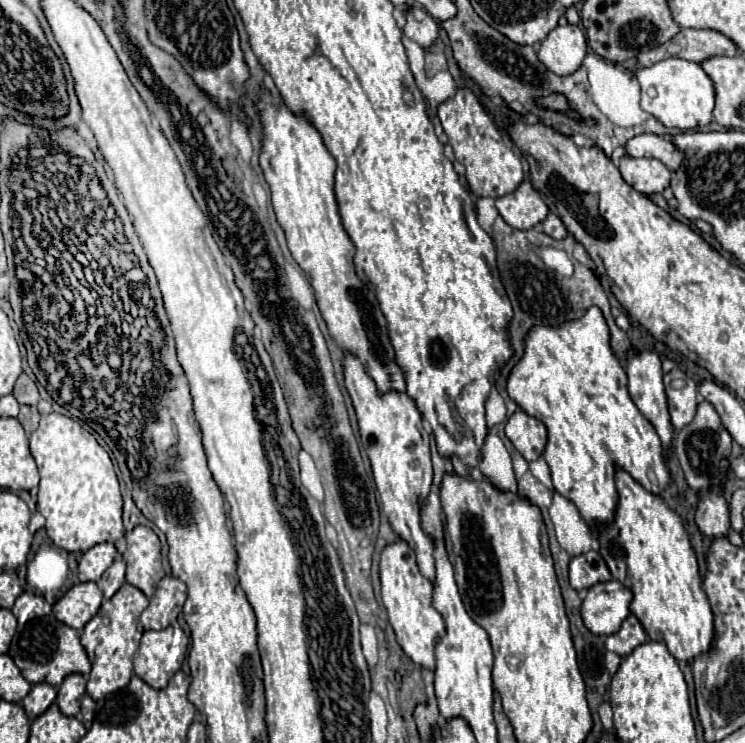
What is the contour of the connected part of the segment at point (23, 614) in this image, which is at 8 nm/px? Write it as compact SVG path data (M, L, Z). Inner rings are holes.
M24 591L18 599L16 599L16 603L14 603L14 607L12 607L12 613L17 619L18 627L24 627L25 623L29 620L34 619L34 617L42 617L51 613L52 606L44 601L44 597L42 595L38 595L38 593L32 593L32 591Z

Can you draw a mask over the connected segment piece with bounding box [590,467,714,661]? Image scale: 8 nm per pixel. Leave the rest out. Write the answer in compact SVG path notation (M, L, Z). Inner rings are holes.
M616 467L614 479L616 479L616 489L618 489L618 503L616 503L614 519L608 523L590 525L592 537L598 541L600 555L606 561L612 577L624 583L632 591L634 599L630 603L630 611L638 617L648 637L652 641L664 641L668 651L678 661L690 661L692 657L710 649L710 643L714 637L714 617L712 617L712 609L706 599L706 593L702 591L702 579L698 573L696 555L690 545L684 523L680 515L672 511L660 495L646 491L638 481L634 481L620 467Z

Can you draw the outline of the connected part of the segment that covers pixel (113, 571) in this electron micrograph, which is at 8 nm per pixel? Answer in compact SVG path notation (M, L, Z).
M116 559L108 569L106 575L102 575L102 591L104 591L104 599L110 599L126 581L124 579L126 573L126 563L122 559Z

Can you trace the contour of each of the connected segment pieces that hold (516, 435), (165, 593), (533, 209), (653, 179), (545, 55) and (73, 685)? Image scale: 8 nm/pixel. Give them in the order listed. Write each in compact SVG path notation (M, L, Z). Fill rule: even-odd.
M516 409L516 413L508 419L504 431L506 431L506 437L522 453L526 461L532 461L544 453L546 437L548 437L546 427L542 421L524 413L522 409Z
M164 577L154 597L150 599L150 605L140 615L140 623L143 629L164 629L176 617L182 613L184 601L186 601L186 585L176 577Z
M528 179L514 193L498 197L496 209L500 211L502 219L514 229L532 229L548 215L546 203Z
M624 155L618 169L622 179L644 195L662 193L670 185L670 171L658 159L634 159Z
M558 25L540 43L538 59L556 75L574 73L586 57L586 37L578 25Z
M72 673L68 675L60 689L58 689L58 707L64 715L68 717L74 717L80 713L80 701L82 701L82 695L86 693L86 679L80 675L80 673Z

